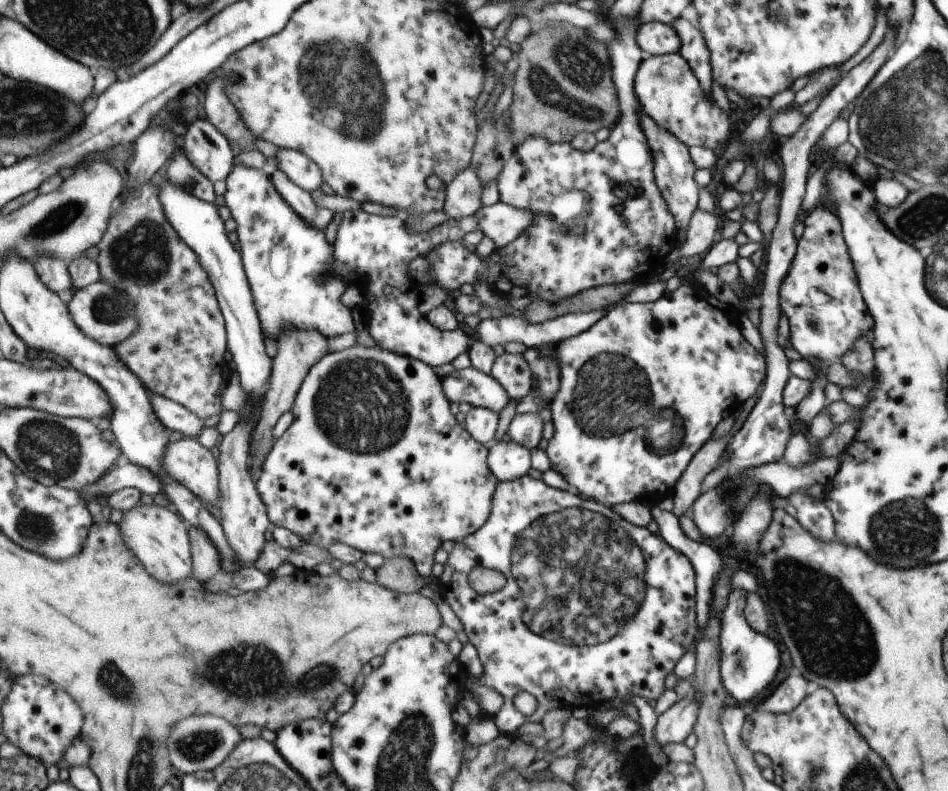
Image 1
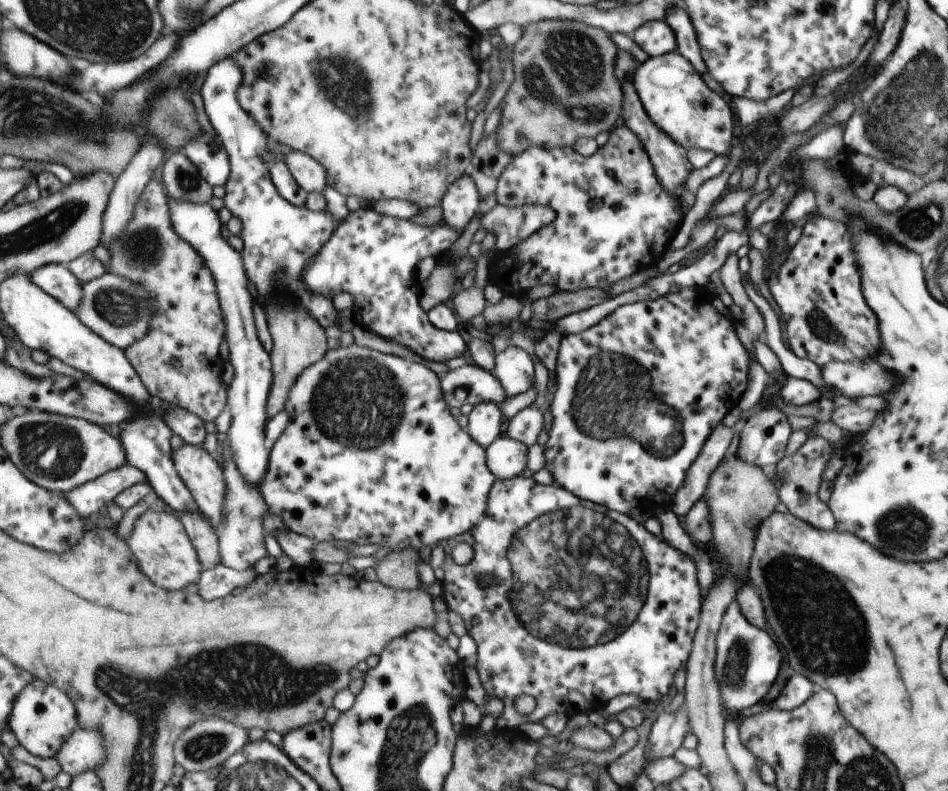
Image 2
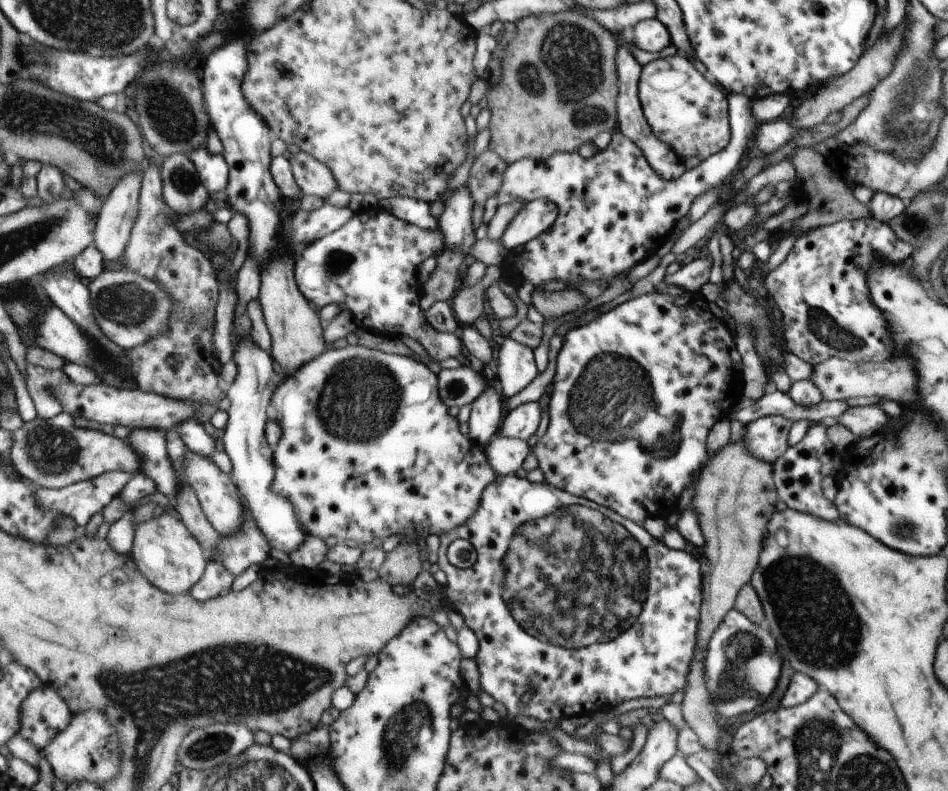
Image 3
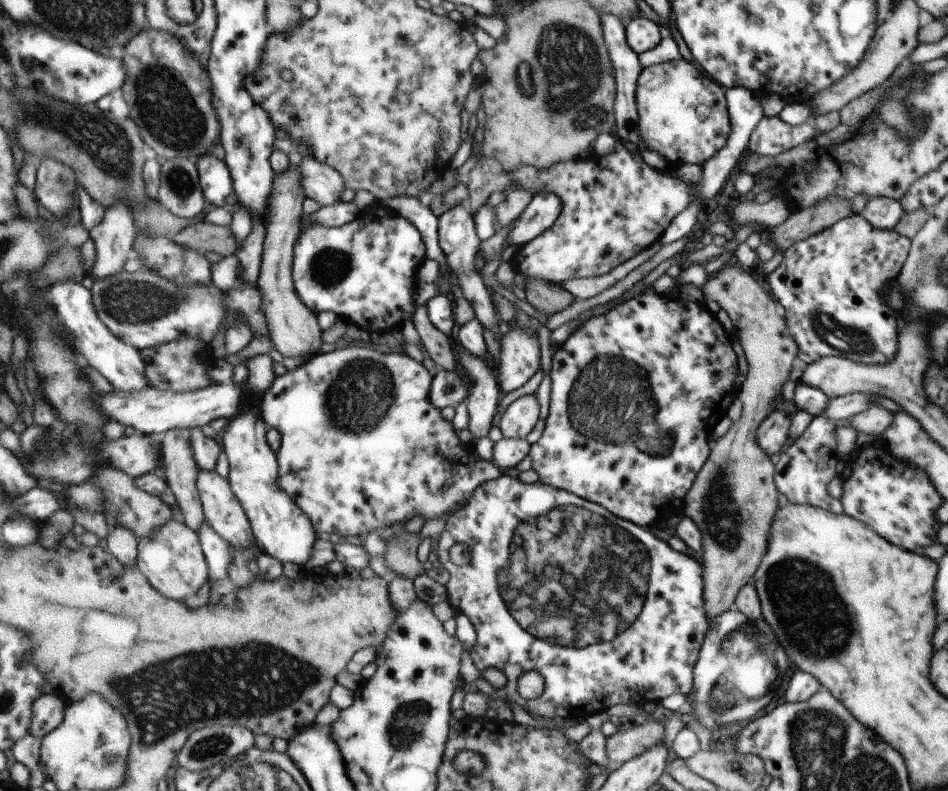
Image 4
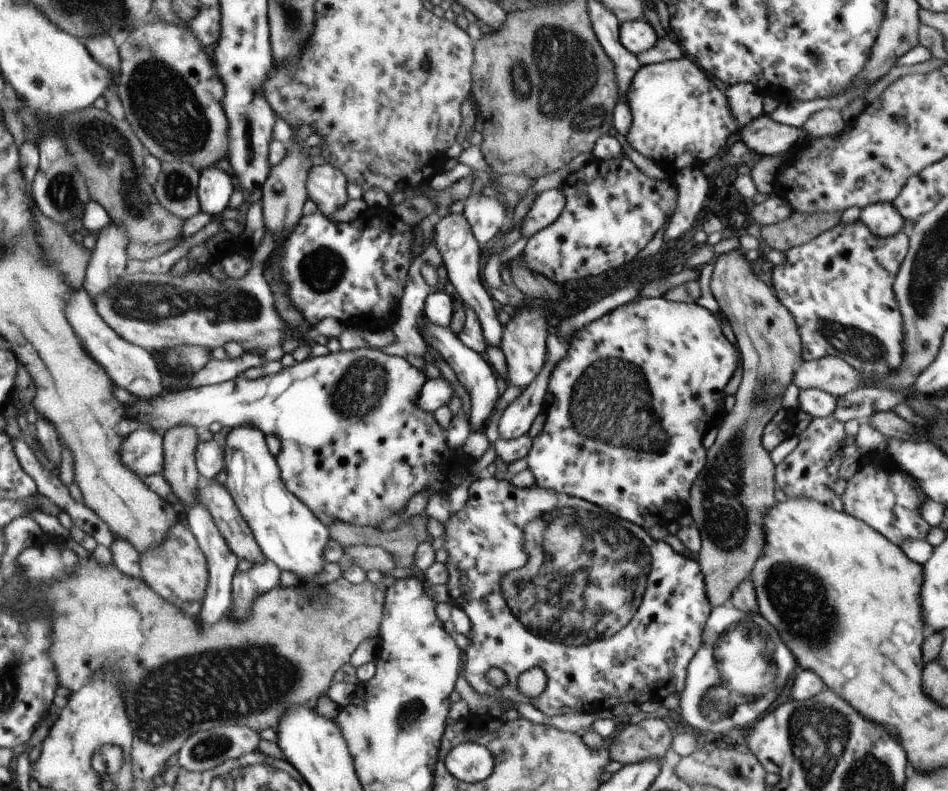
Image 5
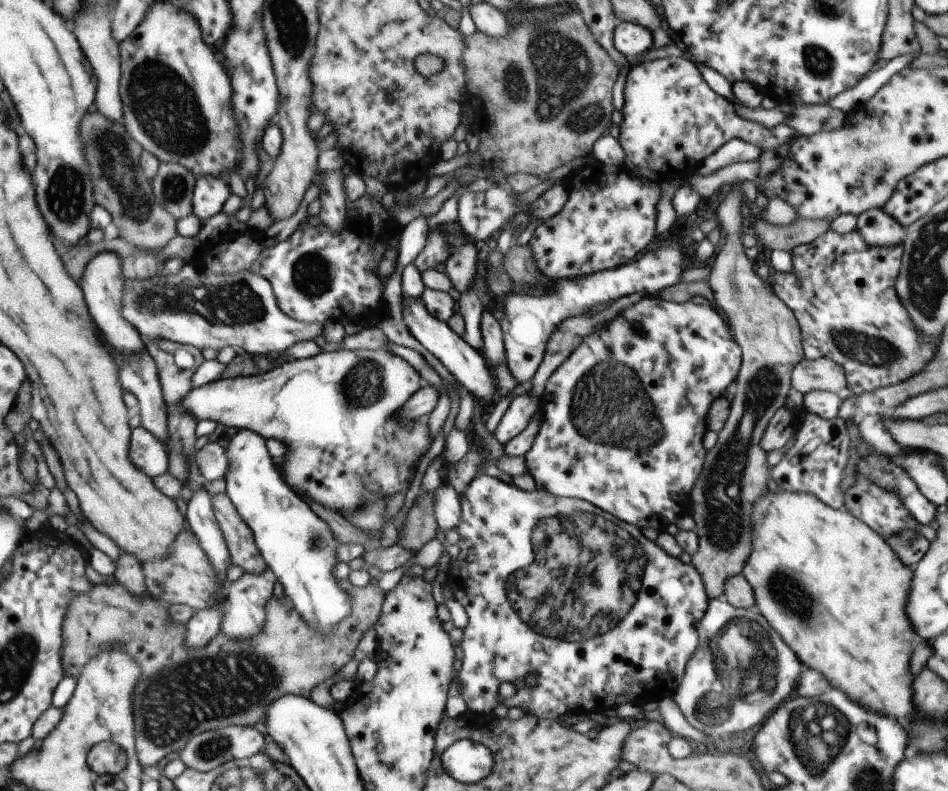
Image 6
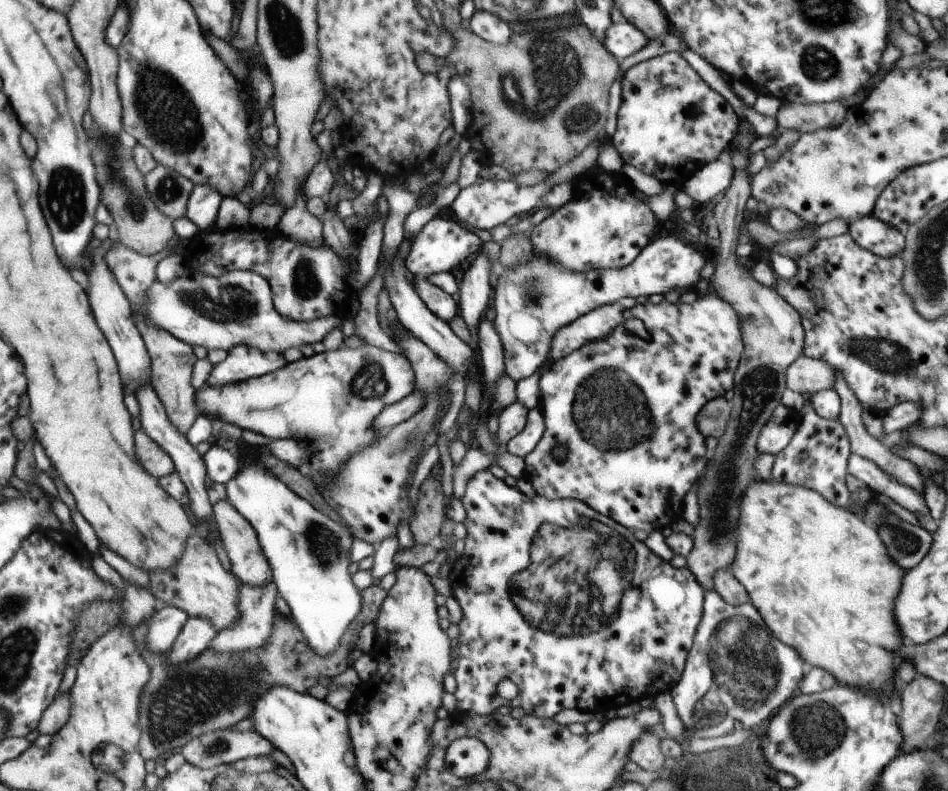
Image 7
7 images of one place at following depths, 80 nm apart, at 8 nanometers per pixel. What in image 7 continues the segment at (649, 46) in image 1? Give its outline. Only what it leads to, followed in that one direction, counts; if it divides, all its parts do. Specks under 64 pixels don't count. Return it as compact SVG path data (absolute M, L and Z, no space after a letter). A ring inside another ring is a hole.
M625 20L618 23L612 22L606 30L605 36L606 38L601 44L618 59L627 58L627 56L639 52L648 42L648 38L639 32L635 25Z

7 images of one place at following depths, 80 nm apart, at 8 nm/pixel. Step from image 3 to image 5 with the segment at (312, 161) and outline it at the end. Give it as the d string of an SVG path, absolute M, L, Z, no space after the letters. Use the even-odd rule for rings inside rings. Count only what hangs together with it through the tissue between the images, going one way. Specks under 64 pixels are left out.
M329 162L313 165L308 174L308 194L329 218L348 203L347 186L349 181L345 173Z

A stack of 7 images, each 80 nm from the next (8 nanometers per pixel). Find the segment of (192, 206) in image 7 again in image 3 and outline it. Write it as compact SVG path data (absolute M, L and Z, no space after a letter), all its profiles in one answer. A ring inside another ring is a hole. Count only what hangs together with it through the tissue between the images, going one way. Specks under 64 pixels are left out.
M206 147L199 148L189 155L200 173L201 181L209 192L226 191L230 180L230 167L224 158L224 154L211 154Z

